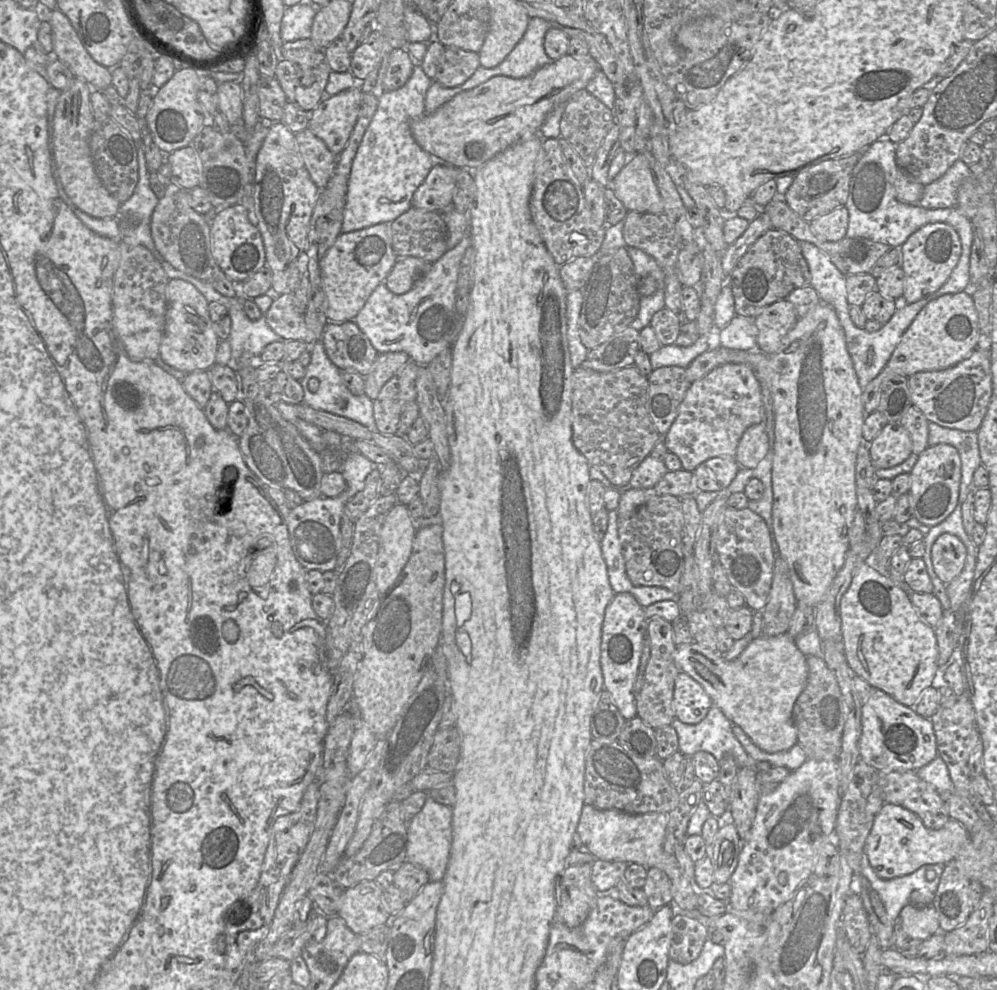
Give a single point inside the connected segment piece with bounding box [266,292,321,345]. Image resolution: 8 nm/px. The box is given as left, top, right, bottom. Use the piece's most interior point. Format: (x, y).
(282, 317)

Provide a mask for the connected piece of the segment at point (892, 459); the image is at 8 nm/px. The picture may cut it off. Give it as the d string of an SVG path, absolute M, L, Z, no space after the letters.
M900 422L888 423L869 444L875 468L892 468L906 461L912 454L912 440Z

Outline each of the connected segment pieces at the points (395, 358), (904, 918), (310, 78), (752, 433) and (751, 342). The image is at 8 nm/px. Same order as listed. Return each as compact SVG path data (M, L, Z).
M406 352L380 353L364 377L365 394L375 400L382 387L410 360Z
M908 903L902 908L899 921L910 938L922 941L940 931L938 913L932 905Z
M310 38L298 39L282 44L281 57L300 68L300 82L303 86L308 87L314 82L312 57L316 51L324 49L325 48L318 47Z
M763 423L748 427L737 447L735 460L743 468L755 468L769 450L769 439Z
M735 315L726 327L716 331L714 345L745 351L757 349L758 329L754 318Z

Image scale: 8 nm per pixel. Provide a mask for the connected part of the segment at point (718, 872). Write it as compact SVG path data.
M734 824L718 829L713 844L707 846L707 856L711 859L714 869L715 884L729 881L738 864L742 843Z

